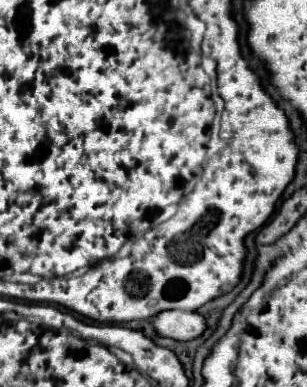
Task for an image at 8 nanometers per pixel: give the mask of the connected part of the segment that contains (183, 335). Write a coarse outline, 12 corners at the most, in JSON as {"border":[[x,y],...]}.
{"border":[[166,310],[152,322],[160,336],[194,340],[206,330],[198,312]]}

